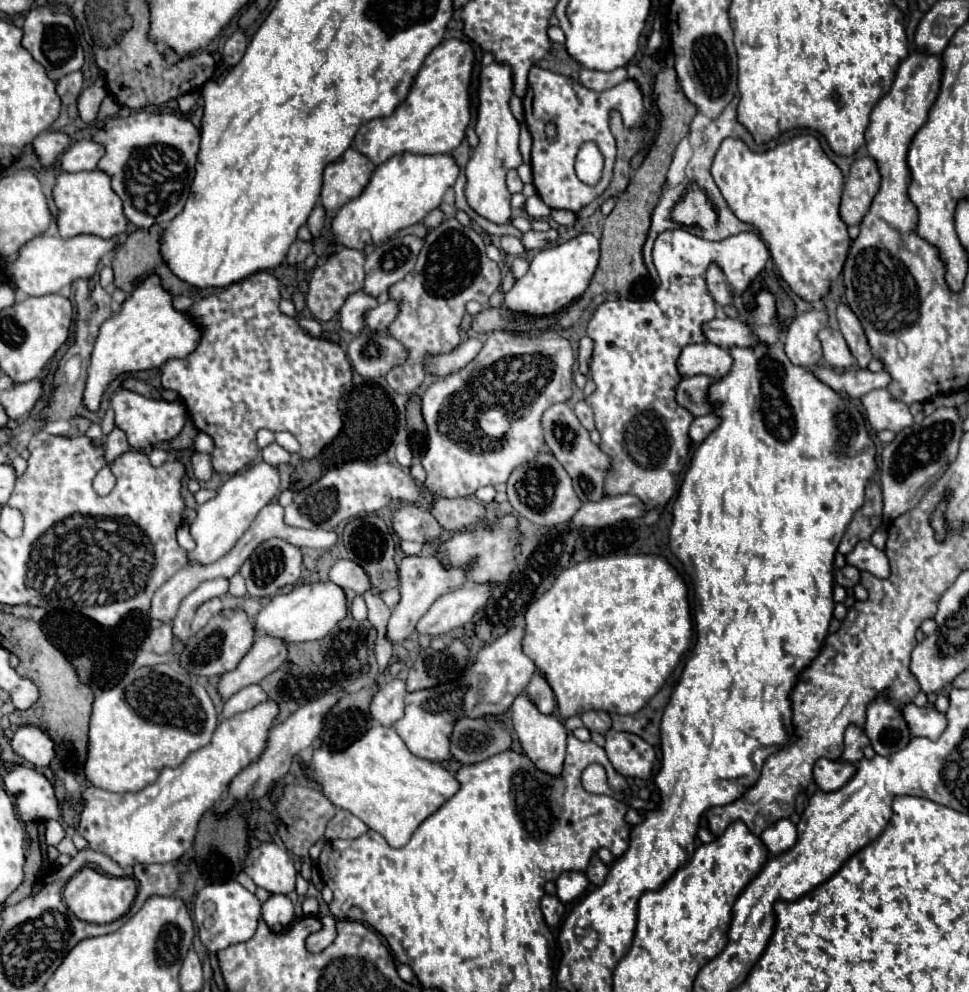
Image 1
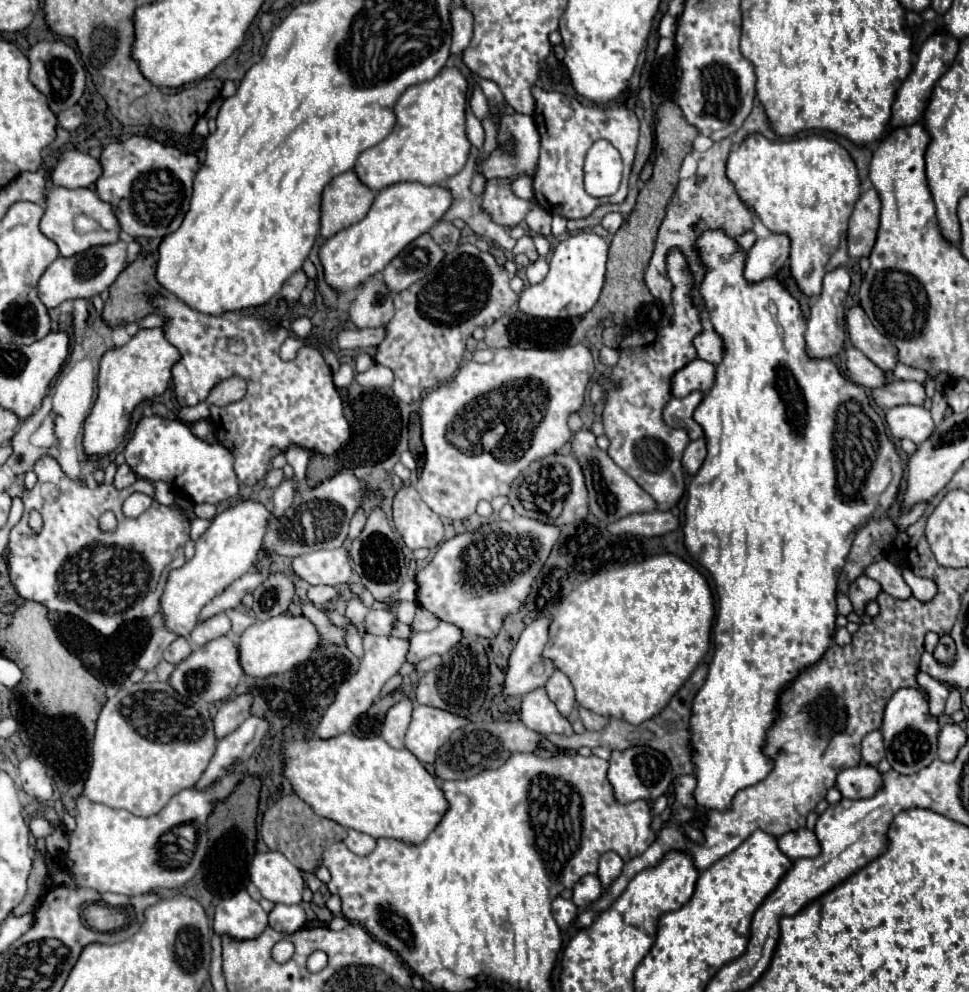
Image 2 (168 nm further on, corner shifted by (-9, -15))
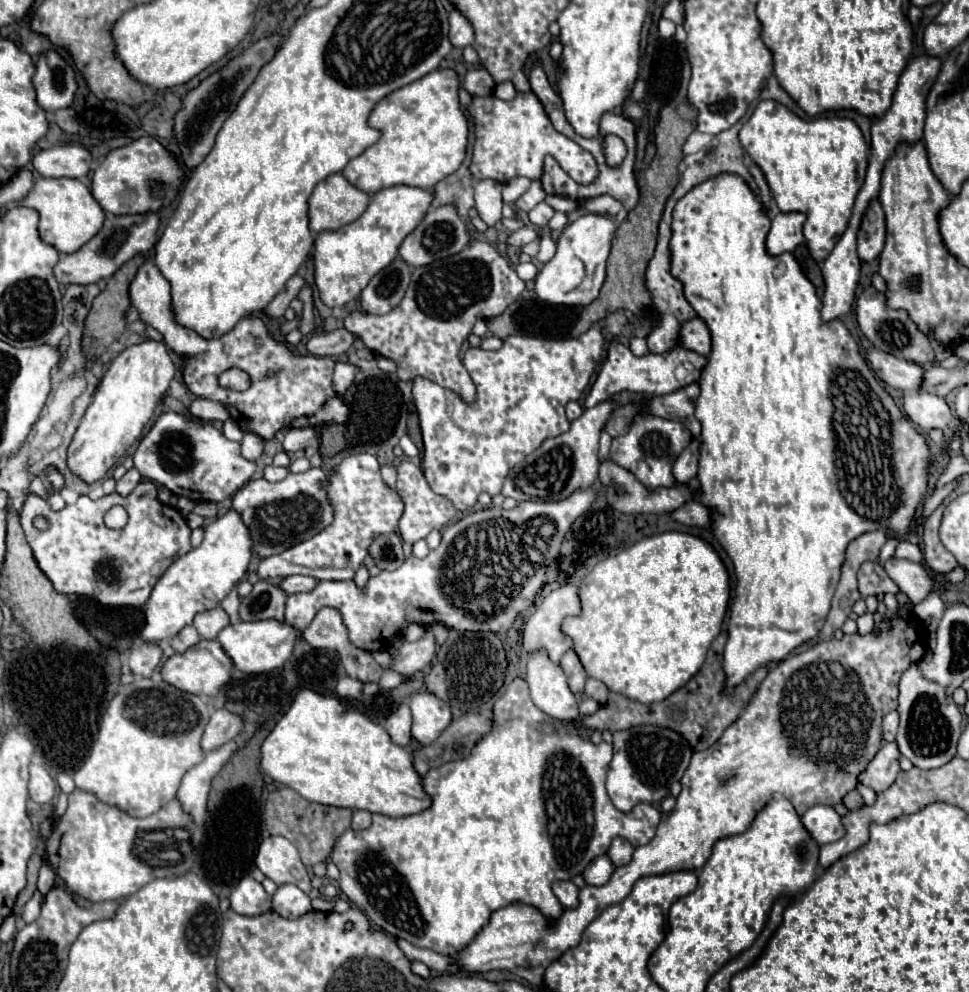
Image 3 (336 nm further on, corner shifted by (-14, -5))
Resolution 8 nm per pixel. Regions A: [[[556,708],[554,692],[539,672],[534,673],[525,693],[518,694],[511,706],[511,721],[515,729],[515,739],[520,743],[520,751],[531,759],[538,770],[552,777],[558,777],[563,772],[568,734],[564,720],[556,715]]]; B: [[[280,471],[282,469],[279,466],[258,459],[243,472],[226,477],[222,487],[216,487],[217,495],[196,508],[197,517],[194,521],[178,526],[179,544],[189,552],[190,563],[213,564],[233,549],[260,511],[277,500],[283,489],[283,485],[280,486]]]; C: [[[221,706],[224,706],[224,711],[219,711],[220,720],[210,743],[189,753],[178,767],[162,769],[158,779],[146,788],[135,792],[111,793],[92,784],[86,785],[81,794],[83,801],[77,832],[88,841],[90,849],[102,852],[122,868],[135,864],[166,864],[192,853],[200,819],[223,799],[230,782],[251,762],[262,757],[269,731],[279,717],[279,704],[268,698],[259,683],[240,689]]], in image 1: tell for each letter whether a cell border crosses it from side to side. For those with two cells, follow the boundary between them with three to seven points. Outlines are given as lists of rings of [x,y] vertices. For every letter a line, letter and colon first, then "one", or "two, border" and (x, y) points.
A: two, border (525, 693), (540, 712), (555, 714)
B: two, border (189, 524), (188, 532), (195, 543), (194, 548), (189, 552)
C: two, border (268, 698), (258, 702), (251, 708), (220, 718)

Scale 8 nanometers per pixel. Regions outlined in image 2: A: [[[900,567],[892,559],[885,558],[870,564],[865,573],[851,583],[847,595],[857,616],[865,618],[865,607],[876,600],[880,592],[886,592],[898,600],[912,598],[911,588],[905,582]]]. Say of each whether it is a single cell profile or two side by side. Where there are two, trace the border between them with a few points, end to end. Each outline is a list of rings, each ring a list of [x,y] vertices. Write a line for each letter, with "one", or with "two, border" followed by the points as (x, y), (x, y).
A: two, border (864, 574), (874, 579), (880, 585), (882, 591)

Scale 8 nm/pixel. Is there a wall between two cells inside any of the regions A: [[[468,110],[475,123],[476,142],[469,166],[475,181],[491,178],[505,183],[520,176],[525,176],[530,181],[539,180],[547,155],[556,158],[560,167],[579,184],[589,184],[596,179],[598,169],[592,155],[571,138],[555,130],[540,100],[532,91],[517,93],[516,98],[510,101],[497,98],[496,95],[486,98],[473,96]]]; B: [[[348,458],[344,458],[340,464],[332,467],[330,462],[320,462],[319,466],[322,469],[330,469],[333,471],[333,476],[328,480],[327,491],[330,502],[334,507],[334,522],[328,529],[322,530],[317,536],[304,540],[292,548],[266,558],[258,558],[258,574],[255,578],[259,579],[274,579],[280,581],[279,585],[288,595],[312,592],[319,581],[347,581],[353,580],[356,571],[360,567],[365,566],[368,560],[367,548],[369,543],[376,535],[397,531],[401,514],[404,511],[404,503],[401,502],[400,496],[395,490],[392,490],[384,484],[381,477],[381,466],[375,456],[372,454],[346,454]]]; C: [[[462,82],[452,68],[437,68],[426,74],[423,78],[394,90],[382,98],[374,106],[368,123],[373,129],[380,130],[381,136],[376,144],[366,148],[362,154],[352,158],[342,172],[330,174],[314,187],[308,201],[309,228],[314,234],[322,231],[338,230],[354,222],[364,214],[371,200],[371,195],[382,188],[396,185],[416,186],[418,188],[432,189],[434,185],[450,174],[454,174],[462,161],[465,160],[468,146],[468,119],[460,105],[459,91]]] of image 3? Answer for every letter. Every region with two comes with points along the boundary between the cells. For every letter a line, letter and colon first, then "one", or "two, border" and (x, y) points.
A: one
B: two, border (279, 580), (288, 575), (302, 574), (311, 575), (318, 581)
C: two, border (340, 173), (357, 187), (371, 194)

